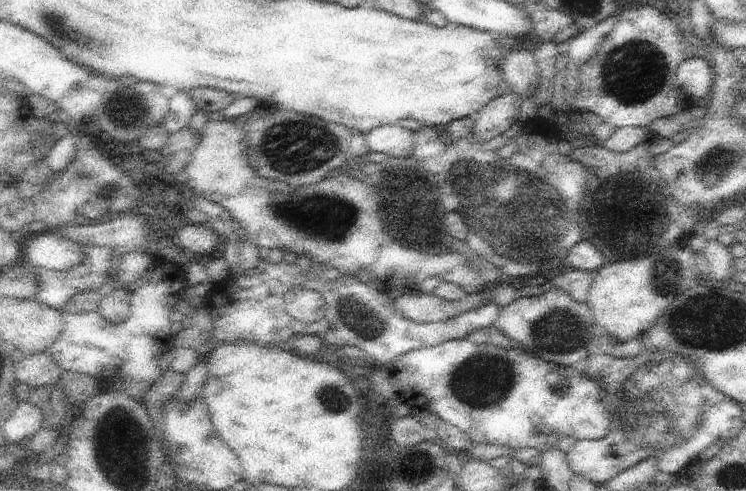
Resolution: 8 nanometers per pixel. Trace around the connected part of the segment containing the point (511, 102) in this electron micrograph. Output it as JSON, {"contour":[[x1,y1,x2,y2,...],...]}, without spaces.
{"contour":[[510,90,499,95,474,117,474,138,488,142,503,136,512,125,518,123,522,100]]}

